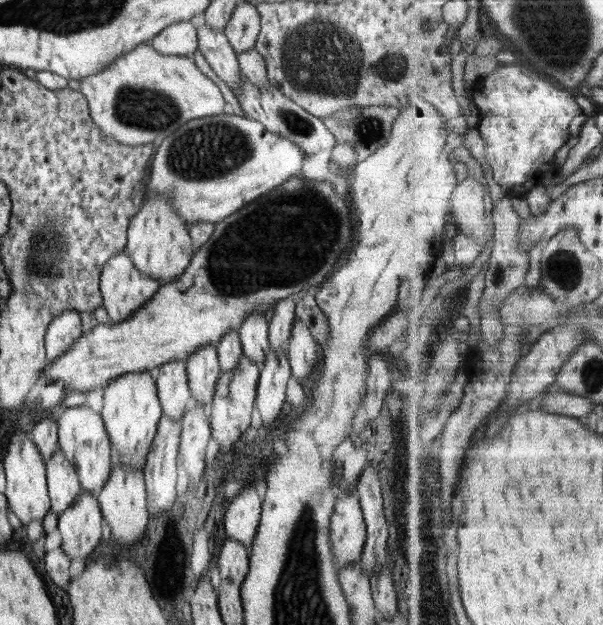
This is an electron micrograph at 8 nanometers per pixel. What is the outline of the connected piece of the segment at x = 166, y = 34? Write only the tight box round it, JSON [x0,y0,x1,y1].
[150,21,198,57]

